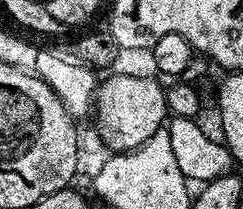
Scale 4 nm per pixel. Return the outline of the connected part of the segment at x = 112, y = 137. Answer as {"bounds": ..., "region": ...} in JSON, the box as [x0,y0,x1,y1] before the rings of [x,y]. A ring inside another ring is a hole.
{"bounds":[94,73,168,153],"region":[[[126,73],[112,75],[97,88],[94,117],[100,123],[98,132],[109,150],[130,153],[163,128],[168,117],[167,92],[163,85],[148,77]]]}

